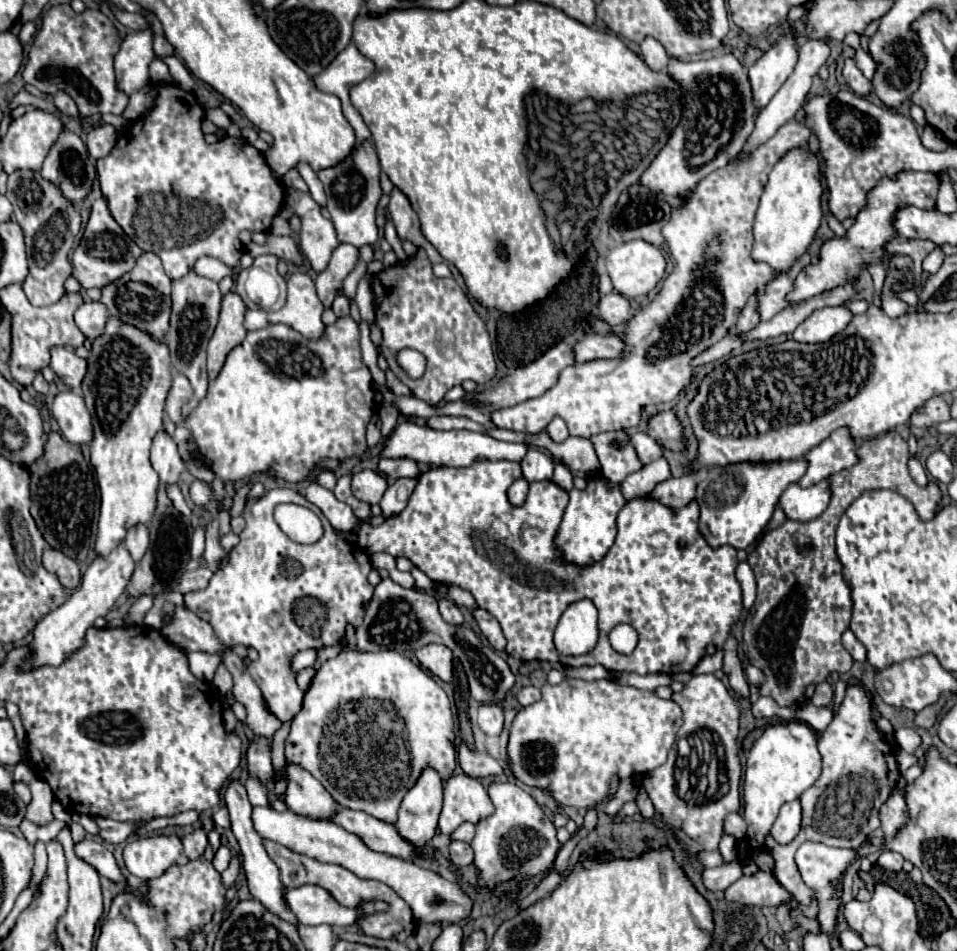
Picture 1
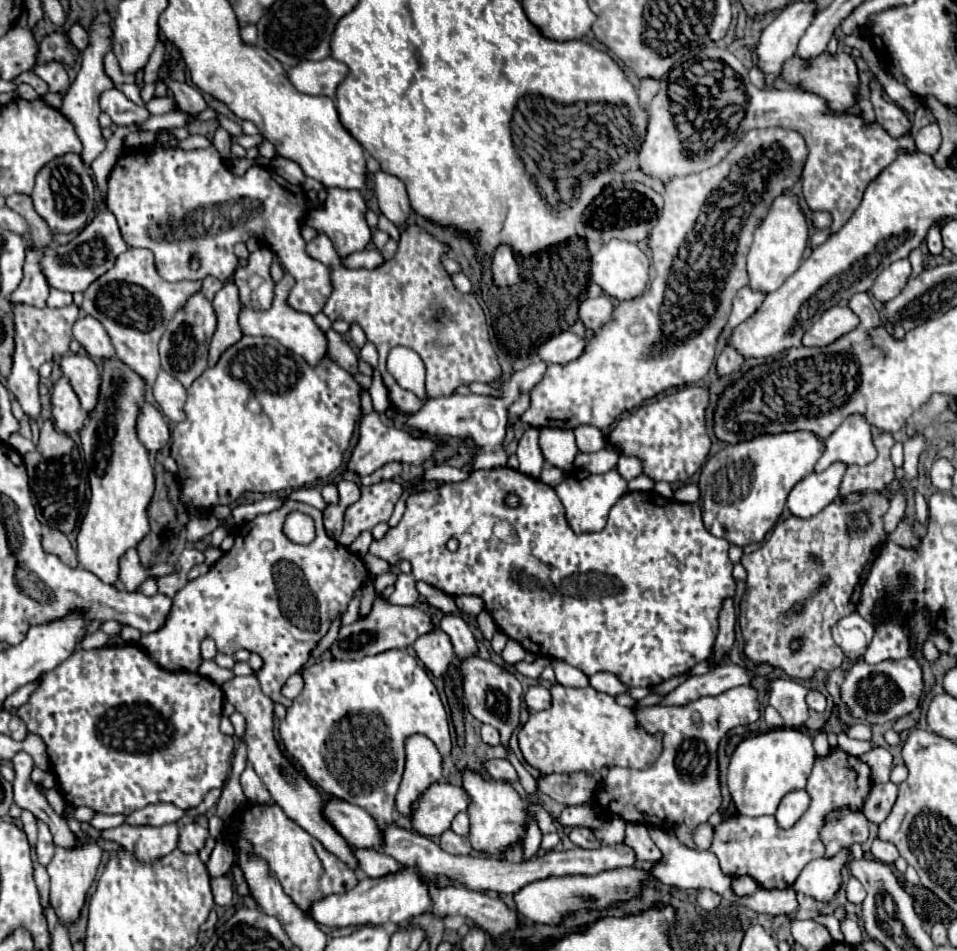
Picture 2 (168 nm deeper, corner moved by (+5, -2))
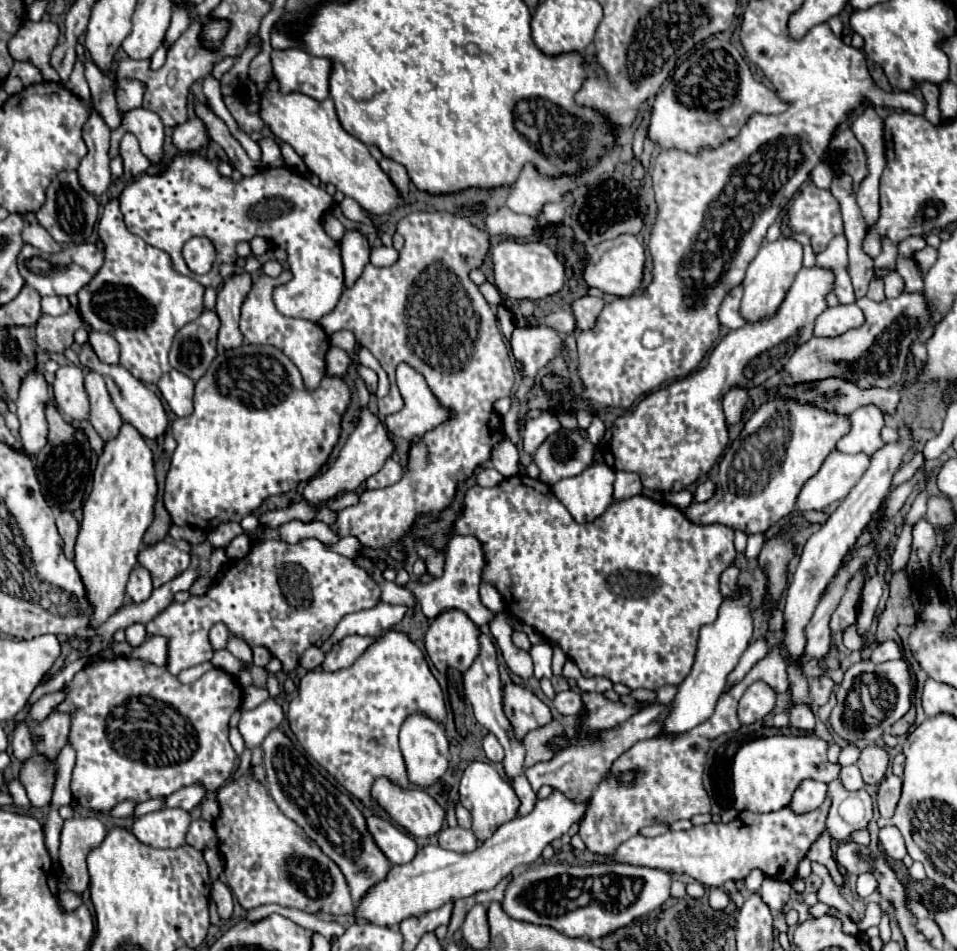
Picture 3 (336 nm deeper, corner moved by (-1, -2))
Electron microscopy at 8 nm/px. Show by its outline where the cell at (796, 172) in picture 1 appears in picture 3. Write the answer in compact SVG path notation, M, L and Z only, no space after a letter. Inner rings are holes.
M779 238L773 244L763 244L753 262L747 268L745 280L743 280L743 300L741 300L741 318L747 322L759 322L765 318L771 318L777 314L787 290L791 288L797 272L801 270L801 260L803 260L803 248L799 242L789 240L789 238Z

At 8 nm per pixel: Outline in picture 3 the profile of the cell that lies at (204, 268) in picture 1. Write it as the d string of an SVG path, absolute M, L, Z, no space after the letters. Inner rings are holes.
M117 198L105 206L97 232L105 244L105 262L95 278L77 292L79 314L93 330L103 330L119 342L123 368L137 380L155 384L171 370L167 354L173 336L203 312L205 288L193 278L175 272L167 252L149 246L127 230Z

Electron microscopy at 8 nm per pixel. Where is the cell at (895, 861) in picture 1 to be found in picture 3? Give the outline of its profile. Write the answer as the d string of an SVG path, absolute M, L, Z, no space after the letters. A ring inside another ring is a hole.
M885 826L885 828L881 828L879 830L879 842L883 844L887 856L891 856L893 860L903 860L903 856L907 854L903 836L899 834L897 826Z

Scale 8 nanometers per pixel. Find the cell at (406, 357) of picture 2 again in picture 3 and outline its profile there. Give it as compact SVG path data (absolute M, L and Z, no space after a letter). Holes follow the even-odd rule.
M401 364L401 366L397 368L397 386L399 386L399 390L401 390L401 396L403 396L403 402L405 402L405 404L403 404L403 408L401 408L399 412L389 414L389 416L385 418L385 428L387 428L391 434L401 436L401 438L405 438L405 440L417 440L417 438L423 436L425 432L433 430L435 426L443 424L447 418L451 418L451 412L445 410L445 408L435 400L435 396L431 394L429 386L425 384L425 378L423 378L419 372L415 372L411 366Z

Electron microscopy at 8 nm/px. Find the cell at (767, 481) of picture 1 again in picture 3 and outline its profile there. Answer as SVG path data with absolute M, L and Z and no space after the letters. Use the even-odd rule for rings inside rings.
M779 394L759 406L759 410L745 422L737 440L725 450L721 464L719 464L719 478L717 478L717 494L703 502L703 504L689 504L683 514L687 514L689 522L699 526L707 524L723 524L733 530L743 530L745 534L757 534L769 530L775 522L791 514L795 508L795 500L803 484L815 476L829 456L835 450L835 444L851 430L851 420L843 418L843 414L827 414L827 410L819 410L815 404L795 402L789 394Z

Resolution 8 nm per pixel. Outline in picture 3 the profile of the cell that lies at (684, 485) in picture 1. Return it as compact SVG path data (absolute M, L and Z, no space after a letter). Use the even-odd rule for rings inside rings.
M705 480L699 488L697 488L697 492L695 492L695 500L697 502L707 502L707 500L711 500L715 496L715 482L713 480Z

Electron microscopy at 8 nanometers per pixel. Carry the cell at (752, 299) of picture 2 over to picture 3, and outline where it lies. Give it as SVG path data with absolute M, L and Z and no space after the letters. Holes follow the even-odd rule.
M737 286L727 294L727 298L723 298L723 302L719 306L719 322L721 322L721 326L725 326L729 330L737 330L737 328L741 328L745 324L745 320L739 316L741 296L743 296L743 288Z

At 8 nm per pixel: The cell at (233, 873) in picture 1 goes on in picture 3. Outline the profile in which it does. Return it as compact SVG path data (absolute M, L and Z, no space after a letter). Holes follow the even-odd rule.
M217 880L217 882L213 884L211 896L213 896L213 900L217 902L219 918L227 920L227 918L233 914L233 894L231 894L231 890L227 888L227 884L223 884L221 880Z

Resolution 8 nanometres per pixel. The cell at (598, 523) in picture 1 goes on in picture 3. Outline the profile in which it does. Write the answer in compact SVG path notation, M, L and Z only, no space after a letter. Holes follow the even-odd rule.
M597 462L575 478L559 480L551 490L577 522L591 522L613 502L615 472Z

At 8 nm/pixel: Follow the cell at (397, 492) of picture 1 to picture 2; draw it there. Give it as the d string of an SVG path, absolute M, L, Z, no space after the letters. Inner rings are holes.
M429 466L423 470L421 474L425 480L433 480L437 484L441 482L459 482L459 480L465 480L469 476L469 472L461 472L459 468L451 468L451 466Z

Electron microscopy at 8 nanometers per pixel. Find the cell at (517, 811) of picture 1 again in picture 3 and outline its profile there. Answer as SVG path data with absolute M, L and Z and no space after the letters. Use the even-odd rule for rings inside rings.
M471 762L461 778L459 784L459 802L471 812L473 816L473 834L479 842L485 842L487 838L491 838L491 834L505 822L513 820L519 808L519 798L513 790L513 786L503 780L497 770L489 764L489 762Z

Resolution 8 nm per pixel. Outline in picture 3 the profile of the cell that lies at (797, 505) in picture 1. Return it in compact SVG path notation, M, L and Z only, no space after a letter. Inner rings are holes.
M833 450L823 462L821 470L805 482L799 492L799 510L823 510L843 500L859 482L869 466L867 454L843 454Z

